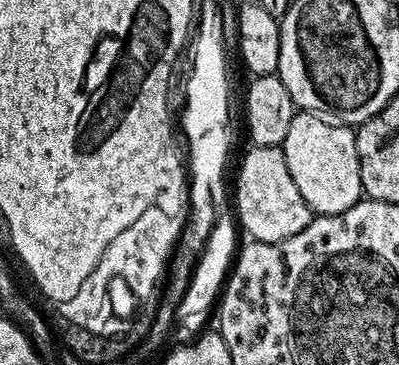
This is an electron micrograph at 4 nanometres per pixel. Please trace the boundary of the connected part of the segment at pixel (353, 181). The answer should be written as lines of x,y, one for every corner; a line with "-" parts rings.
297,112
281,149
285,164
289,164
289,176
293,176
293,184
297,184
297,192
305,196
316,215
340,214
364,197
352,127
328,120
322,114

